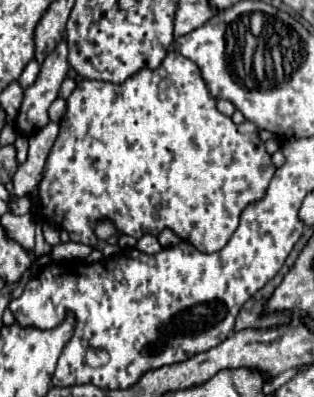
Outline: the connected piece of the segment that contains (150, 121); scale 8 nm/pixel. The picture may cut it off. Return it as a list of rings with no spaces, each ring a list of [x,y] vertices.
[[[168,52],[168,56],[164,58],[164,62],[160,64],[160,68],[156,70],[148,70],[142,68],[138,70],[134,76],[130,76],[126,82],[122,84],[112,84],[112,82],[100,82],[100,80],[82,80],[74,92],[68,98],[68,110],[60,122],[60,134],[54,142],[54,146],[50,148],[50,154],[46,158],[44,164],[44,172],[42,172],[42,180],[36,188],[34,194],[28,194],[28,198],[32,200],[32,206],[36,206],[40,210],[40,214],[36,214],[36,220],[42,222],[50,222],[58,228],[64,228],[70,234],[72,242],[82,242],[88,246],[96,246],[98,238],[94,234],[94,228],[98,226],[98,222],[102,220],[112,220],[118,228],[120,234],[126,236],[134,236],[134,238],[142,238],[144,234],[152,234],[158,236],[164,228],[174,230],[174,234],[180,240],[186,240],[190,244],[194,244],[200,252],[212,254],[222,250],[222,246],[226,246],[226,242],[230,240],[232,232],[238,228],[238,216],[240,212],[250,204],[256,202],[258,198],[264,196],[266,186],[270,182],[270,178],[274,176],[274,164],[270,160],[270,154],[264,150],[264,142],[258,138],[258,128],[252,122],[244,122],[244,124],[234,124],[232,118],[226,118],[224,114],[220,114],[216,110],[216,100],[210,96],[198,66],[184,58],[178,52]]]

